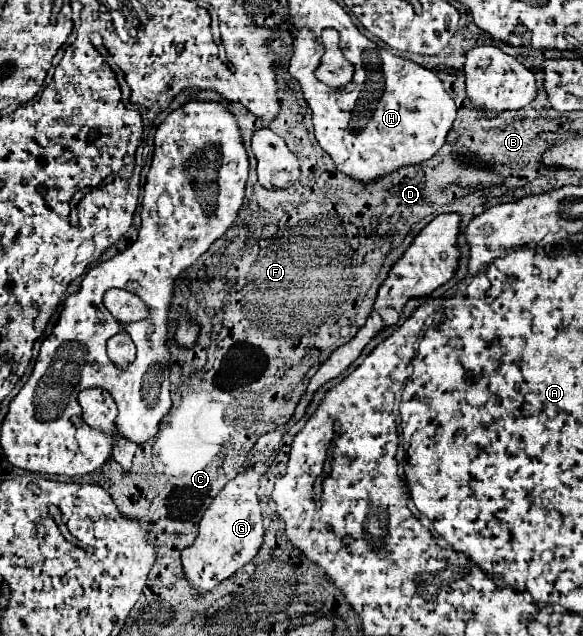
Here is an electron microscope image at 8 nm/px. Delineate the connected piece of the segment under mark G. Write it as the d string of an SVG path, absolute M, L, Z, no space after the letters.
M247 462L247 466L233 480L229 480L225 488L213 498L201 518L197 540L193 542L193 546L181 552L185 576L201 594L227 580L231 574L251 562L251 558L262 545L263 517L257 500L257 490L259 478L261 474L265 474L265 470L267 464Z

